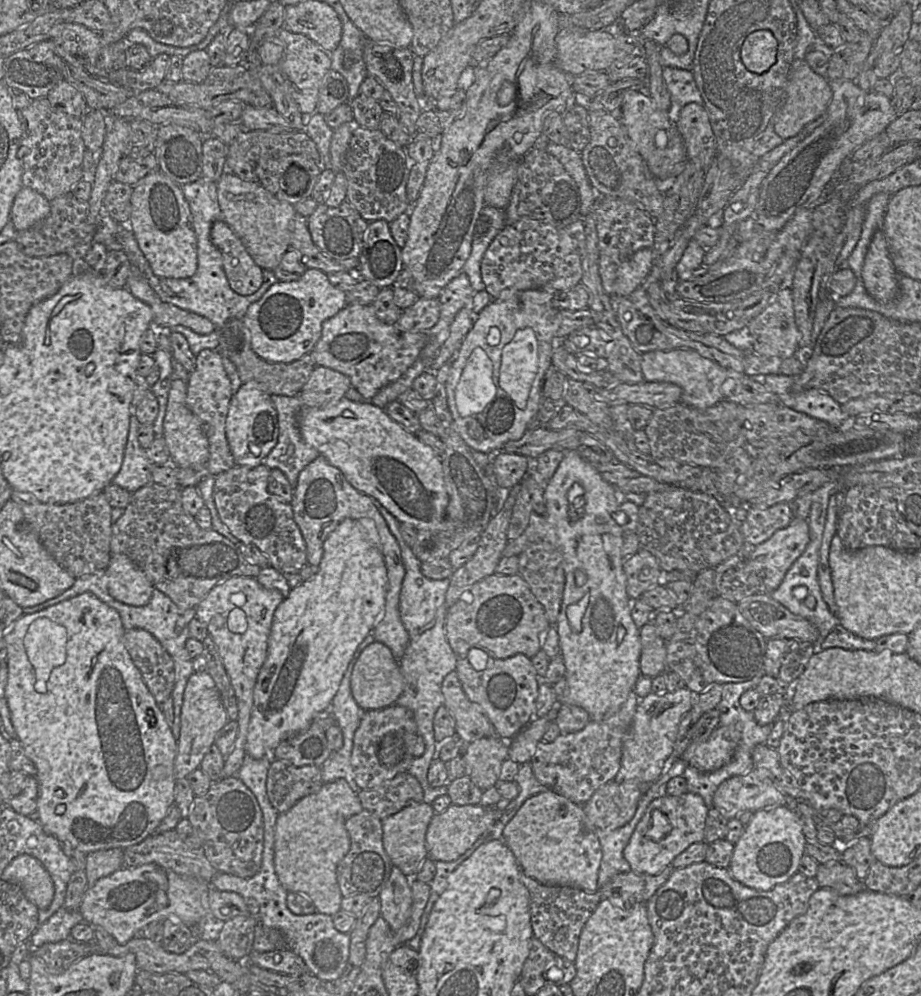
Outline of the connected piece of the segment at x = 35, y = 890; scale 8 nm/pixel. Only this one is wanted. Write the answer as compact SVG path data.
M21 854L4 869L1 879L17 884L39 910L49 907L55 888L49 872L36 858Z

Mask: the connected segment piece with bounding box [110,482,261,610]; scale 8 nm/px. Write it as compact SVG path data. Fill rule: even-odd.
M152 482L131 493L124 513L112 524L110 552L126 555L145 573L154 588L169 597L180 609L187 610L196 608L214 586L235 576L256 578L261 567L248 561L234 543L212 528L201 529L194 517L183 509L181 489Z

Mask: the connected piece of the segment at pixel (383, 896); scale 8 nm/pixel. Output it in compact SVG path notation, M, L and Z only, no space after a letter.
M393 865L390 877L379 894L381 916L393 932L399 930L411 915L410 879Z

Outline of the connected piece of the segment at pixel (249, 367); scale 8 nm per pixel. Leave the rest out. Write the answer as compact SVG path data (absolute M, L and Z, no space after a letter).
M242 319L228 321L224 327L217 328L217 330L219 330L220 339L217 351L229 358L235 365L242 383L254 381L261 390L269 395L298 395L316 367L311 354L305 354L291 363L268 362L260 358L251 347L250 332Z

